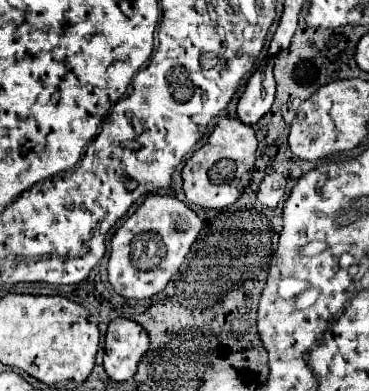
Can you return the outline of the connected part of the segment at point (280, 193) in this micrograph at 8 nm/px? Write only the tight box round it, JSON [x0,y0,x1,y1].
[258,173,286,207]

